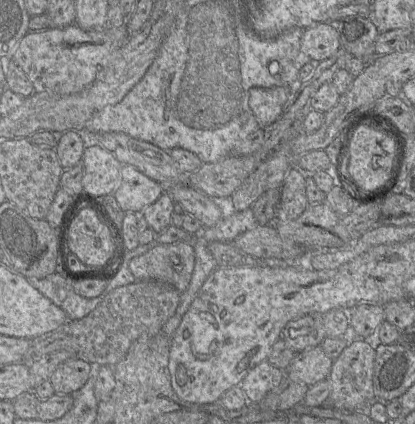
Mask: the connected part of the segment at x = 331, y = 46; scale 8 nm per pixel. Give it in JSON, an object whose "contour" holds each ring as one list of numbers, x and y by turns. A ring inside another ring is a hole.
{"contour":[[323,22,304,29,301,49,311,60,320,62,340,48,339,34,333,23]]}

